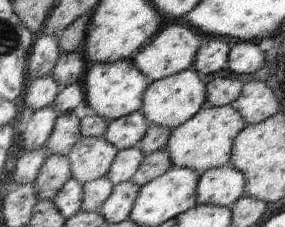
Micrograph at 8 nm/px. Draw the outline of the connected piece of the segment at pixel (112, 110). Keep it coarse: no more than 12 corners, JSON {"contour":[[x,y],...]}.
{"contour":[[130,59],[89,64],[85,103],[110,122],[138,112],[149,79]]}

